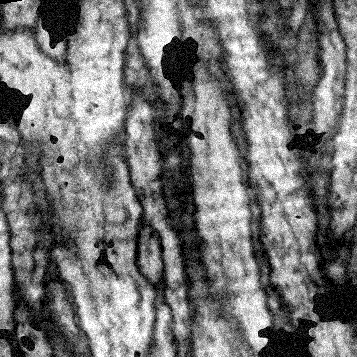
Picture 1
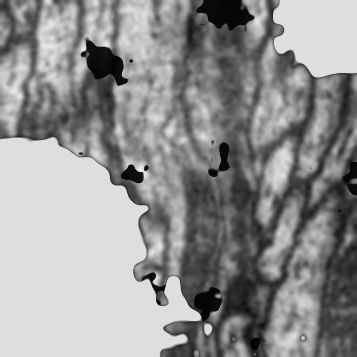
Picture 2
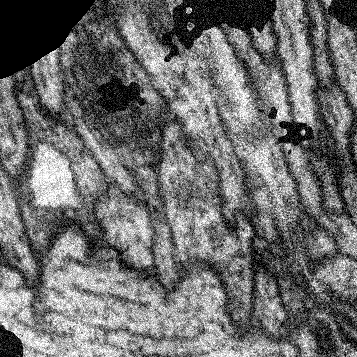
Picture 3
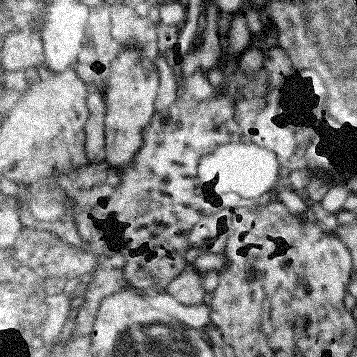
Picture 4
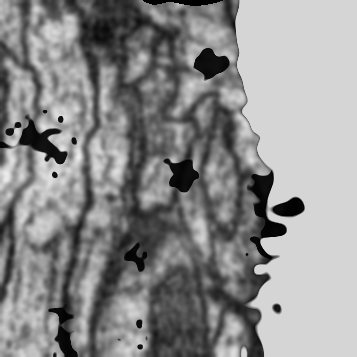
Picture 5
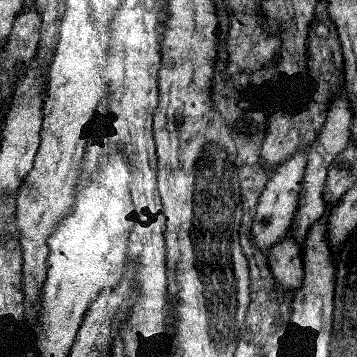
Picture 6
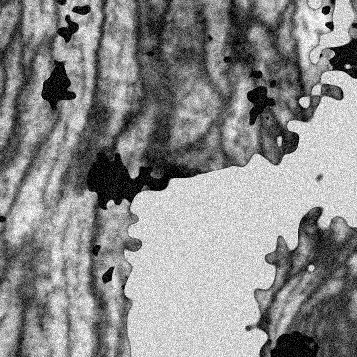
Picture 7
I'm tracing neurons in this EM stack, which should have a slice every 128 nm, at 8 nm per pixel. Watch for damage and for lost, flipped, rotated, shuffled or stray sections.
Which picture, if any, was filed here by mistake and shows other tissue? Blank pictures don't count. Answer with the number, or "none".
4

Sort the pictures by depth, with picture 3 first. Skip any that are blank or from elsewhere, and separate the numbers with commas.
3, 5, 7, 6, 2, 1

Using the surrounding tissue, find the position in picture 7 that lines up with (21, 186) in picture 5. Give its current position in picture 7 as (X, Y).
(16, 162)

